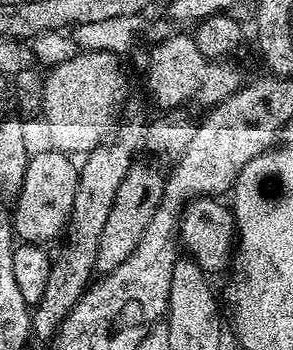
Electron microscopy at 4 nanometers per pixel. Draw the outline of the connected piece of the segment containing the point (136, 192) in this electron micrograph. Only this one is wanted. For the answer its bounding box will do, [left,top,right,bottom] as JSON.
[95,164,164,275]

